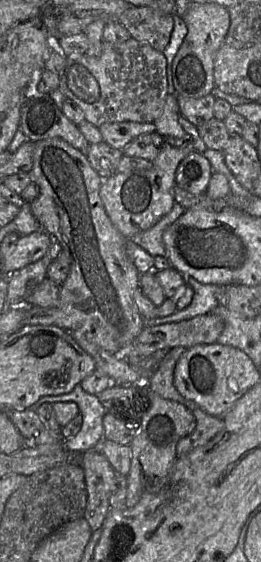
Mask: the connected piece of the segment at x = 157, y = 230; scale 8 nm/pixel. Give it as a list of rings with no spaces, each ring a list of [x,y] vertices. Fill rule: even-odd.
[[[175,203],[171,211],[165,215],[158,223],[146,231],[134,235],[131,239],[135,244],[146,250],[151,256],[166,256],[166,250],[163,243],[163,234],[165,230],[175,222],[186,209],[178,203]]]

